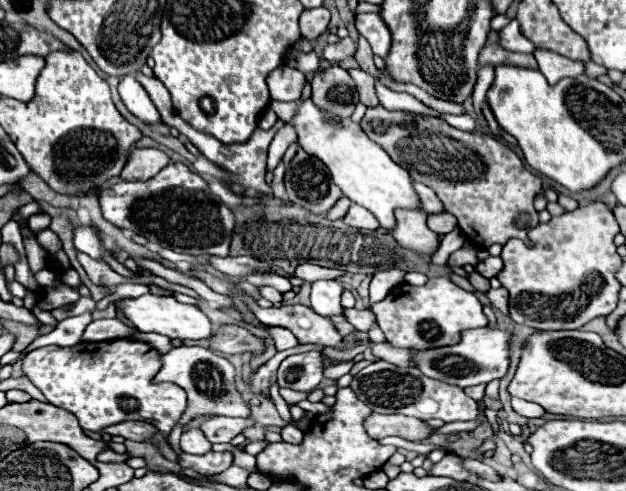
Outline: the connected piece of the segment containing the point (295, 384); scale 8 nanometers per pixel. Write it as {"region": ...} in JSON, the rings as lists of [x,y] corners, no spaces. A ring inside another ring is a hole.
{"region":[[[319,351],[295,353],[279,365],[279,385],[297,391],[311,391],[323,379],[323,359]]]}

